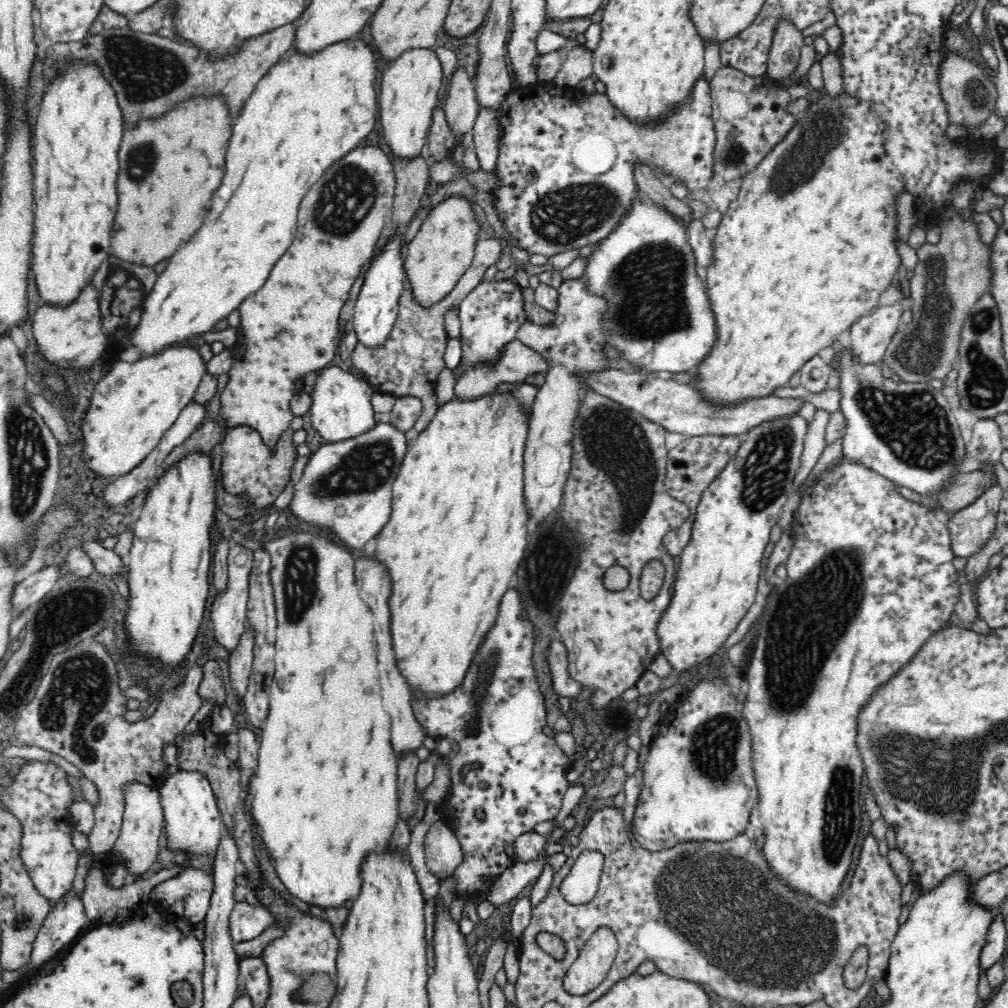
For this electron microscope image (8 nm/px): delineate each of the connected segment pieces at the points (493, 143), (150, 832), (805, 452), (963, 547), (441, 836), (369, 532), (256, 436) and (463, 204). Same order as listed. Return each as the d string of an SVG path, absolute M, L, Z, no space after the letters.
M482 107L471 128L474 148L483 172L494 171L500 150L500 123L498 110Z
M126 782L121 786L124 799L123 823L120 836L112 852L117 860L128 861L128 876L136 880L148 870L153 870L157 864L159 838L164 826L164 807L160 801L158 788L145 785L142 782Z
M817 409L814 418L808 427L808 434L804 438L804 448L802 448L802 462L796 474L796 484L794 490L797 491L802 485L804 480L808 477L810 471L817 463L821 453L826 447L826 426L829 422L830 414L824 410Z
M996 484L970 506L945 518L952 535L952 550L960 558L972 558L990 542L996 530L996 518L1004 491Z
M436 820L424 839L426 866L439 879L452 877L458 864L464 862L464 850L452 829Z
M383 419L354 438L320 446L294 485L290 510L316 526L332 526L342 541L361 553L364 544L378 536L390 518L392 488L408 444L405 432Z
M251 426L229 427L225 431L224 442L221 446L220 473L225 491L230 494L248 493L255 501L260 513L263 508L273 507L278 495L290 481L292 468L298 456L292 442L294 431L291 427L288 428L281 434L277 448L270 449L262 440L261 434Z
M448 196L442 200L435 208L429 211L428 216L412 241L406 246L405 268L406 285L415 292L415 298L422 305L431 305L440 302L444 296L448 296L456 286L461 274L472 265L476 246L479 244L478 234L480 234L480 216L476 214L473 201L464 196Z

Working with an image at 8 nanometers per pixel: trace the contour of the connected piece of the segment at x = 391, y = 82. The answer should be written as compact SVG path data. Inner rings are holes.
M410 47L383 65L379 96L380 133L394 155L404 158L421 156L433 122L434 108L438 106L442 80L442 62L430 47Z

